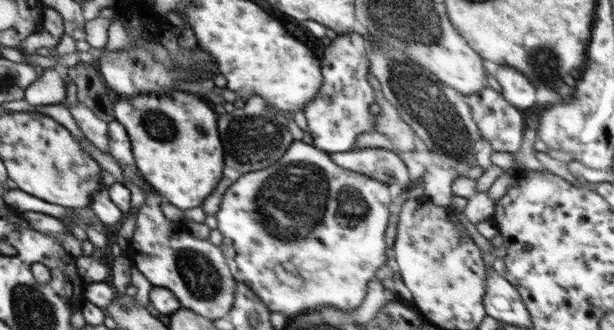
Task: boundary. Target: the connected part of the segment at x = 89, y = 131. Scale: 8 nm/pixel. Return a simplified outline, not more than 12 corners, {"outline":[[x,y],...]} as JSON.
{"outline":[[80,101],[68,108],[87,140],[108,151],[108,123]]}

